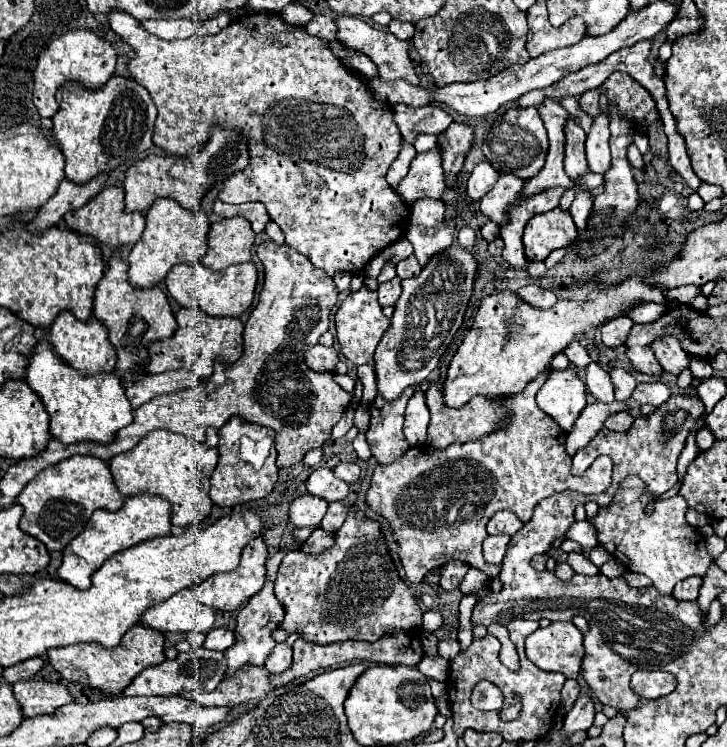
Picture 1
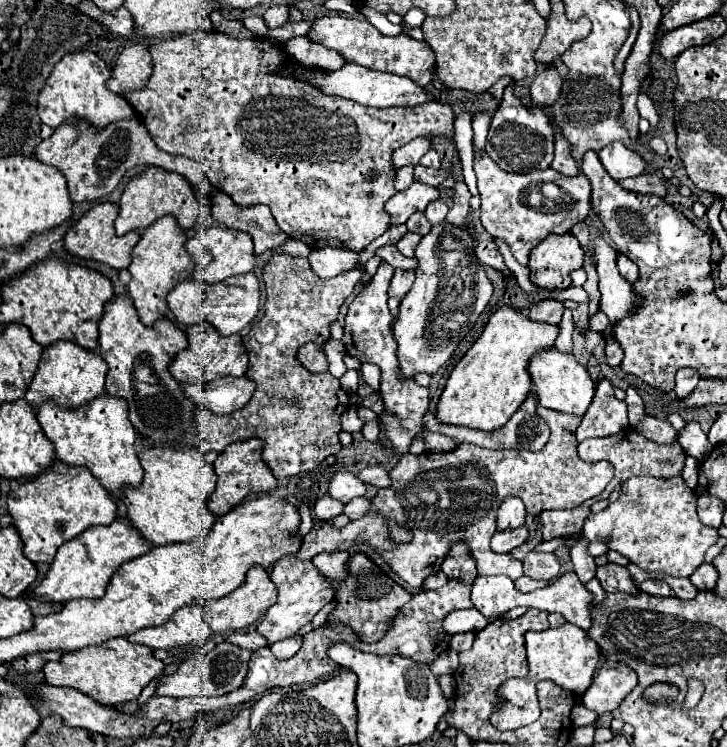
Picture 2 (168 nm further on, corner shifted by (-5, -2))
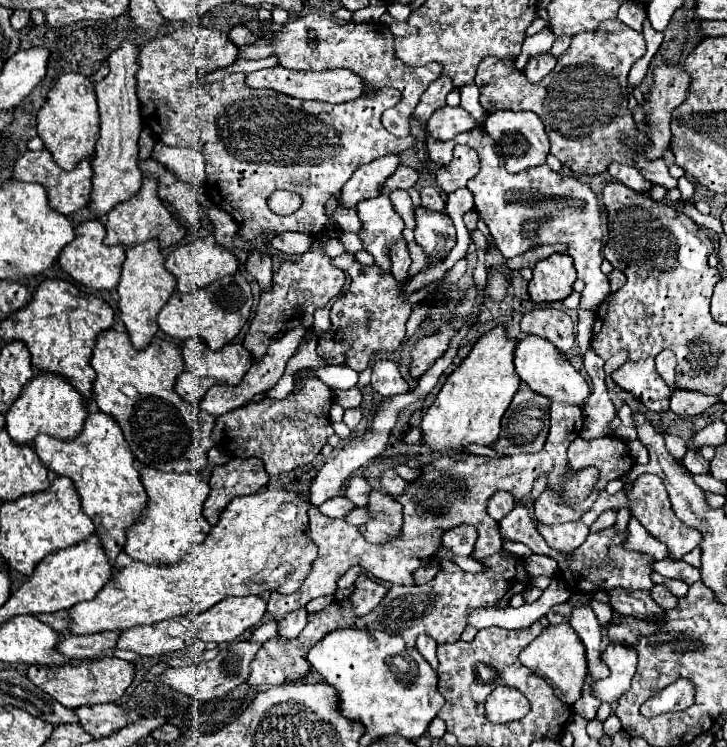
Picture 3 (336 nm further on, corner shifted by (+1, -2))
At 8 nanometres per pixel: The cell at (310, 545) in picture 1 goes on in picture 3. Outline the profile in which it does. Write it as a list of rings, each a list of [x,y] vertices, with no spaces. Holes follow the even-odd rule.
[[[354,566],[354,568],[350,568],[340,580],[338,580],[338,586],[340,588],[350,588],[354,582],[356,582],[356,578],[362,574],[362,568],[358,568],[358,566]]]

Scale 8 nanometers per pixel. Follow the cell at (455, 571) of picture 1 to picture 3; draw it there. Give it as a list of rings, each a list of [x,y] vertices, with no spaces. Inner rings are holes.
[[[456,526],[442,534],[442,544],[454,554],[470,556],[470,552],[474,550],[476,538],[478,538],[478,532],[474,530],[474,526]]]

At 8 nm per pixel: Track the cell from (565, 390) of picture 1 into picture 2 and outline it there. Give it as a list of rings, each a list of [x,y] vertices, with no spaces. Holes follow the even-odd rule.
[[[554,348],[544,350],[544,354],[536,354],[530,360],[528,372],[534,382],[534,394],[542,406],[556,410],[556,412],[572,414],[572,416],[584,416],[594,396],[594,382],[588,370],[572,354],[564,354]]]

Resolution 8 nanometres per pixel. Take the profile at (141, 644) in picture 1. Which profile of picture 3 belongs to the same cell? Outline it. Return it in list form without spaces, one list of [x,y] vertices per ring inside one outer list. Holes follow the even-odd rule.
[[[100,658],[94,662],[80,662],[74,666],[62,666],[58,670],[44,670],[42,666],[30,666],[26,676],[42,692],[50,694],[62,706],[74,710],[80,706],[94,706],[94,704],[120,700],[122,694],[126,692],[126,688],[132,684],[134,664],[120,660],[120,658]]]

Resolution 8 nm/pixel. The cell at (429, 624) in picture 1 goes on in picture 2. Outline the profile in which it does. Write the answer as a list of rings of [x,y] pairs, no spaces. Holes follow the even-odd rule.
[[[468,608],[468,610],[454,610],[450,612],[442,626],[448,634],[458,634],[458,632],[476,632],[482,630],[488,624],[488,620],[476,610],[476,608]]]

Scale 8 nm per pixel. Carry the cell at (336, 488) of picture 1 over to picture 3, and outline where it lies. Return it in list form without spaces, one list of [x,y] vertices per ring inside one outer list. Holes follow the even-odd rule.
[[[352,476],[352,478],[348,480],[348,486],[346,486],[346,490],[344,490],[344,496],[350,498],[356,506],[366,506],[370,492],[372,492],[372,486],[370,486],[364,478]]]

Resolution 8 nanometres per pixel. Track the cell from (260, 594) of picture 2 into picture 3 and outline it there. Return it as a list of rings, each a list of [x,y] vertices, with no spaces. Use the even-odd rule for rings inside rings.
[[[258,596],[224,598],[194,620],[196,638],[202,642],[232,642],[244,630],[256,626],[266,612],[266,602]]]

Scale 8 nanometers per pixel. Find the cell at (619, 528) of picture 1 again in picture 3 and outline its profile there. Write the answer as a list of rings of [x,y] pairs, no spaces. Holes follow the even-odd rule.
[[[642,474],[640,478],[636,478],[636,480],[634,480],[634,488],[630,490],[630,494],[626,494],[624,490],[618,492],[618,494],[608,494],[606,490],[602,490],[600,496],[598,496],[598,500],[594,502],[594,506],[592,506],[590,510],[586,510],[586,514],[582,514],[582,522],[584,522],[586,526],[592,526],[594,520],[596,520],[602,512],[606,512],[608,508],[622,508],[622,506],[628,506],[628,508],[630,508],[630,514],[634,514],[634,516],[640,520],[640,524],[642,524],[656,540],[660,540],[660,542],[664,542],[664,544],[668,546],[672,560],[682,560],[682,556],[688,554],[692,548],[696,548],[696,546],[700,544],[700,540],[702,540],[702,534],[700,534],[698,530],[688,528],[686,524],[678,522],[678,518],[676,518],[676,514],[674,514],[674,510],[672,510],[672,506],[670,506],[670,500],[668,500],[664,482],[662,482],[658,476],[654,476],[654,474]]]

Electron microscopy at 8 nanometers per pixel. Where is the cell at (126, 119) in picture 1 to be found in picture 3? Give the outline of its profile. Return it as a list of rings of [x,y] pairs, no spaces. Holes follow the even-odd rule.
[[[44,148],[40,152],[26,152],[14,166],[14,174],[12,174],[14,180],[18,182],[38,182],[46,188],[46,194],[48,194],[48,202],[50,202],[50,208],[56,210],[58,214],[72,214],[80,208],[86,206],[86,202],[90,200],[90,192],[92,192],[92,168],[90,168],[90,158],[82,160],[72,172],[64,172],[62,168],[56,166],[56,162],[52,160],[50,152]]]

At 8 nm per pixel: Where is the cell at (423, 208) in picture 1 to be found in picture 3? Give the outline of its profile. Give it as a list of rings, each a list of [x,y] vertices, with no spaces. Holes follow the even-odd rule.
[[[426,186],[420,190],[420,196],[422,196],[422,206],[428,208],[428,210],[438,210],[442,212],[446,202],[444,202],[444,196],[442,196],[442,190],[438,190],[436,186]]]

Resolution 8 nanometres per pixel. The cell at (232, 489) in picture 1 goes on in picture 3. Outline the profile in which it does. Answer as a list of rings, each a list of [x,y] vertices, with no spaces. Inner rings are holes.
[[[232,458],[228,464],[214,468],[208,484],[212,490],[204,504],[204,516],[214,526],[232,498],[262,490],[268,484],[268,474],[258,458]]]

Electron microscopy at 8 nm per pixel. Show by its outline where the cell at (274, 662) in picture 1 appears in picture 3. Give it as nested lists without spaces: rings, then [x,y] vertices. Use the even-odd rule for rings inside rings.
[[[306,608],[294,610],[294,612],[286,614],[286,618],[282,618],[282,622],[278,622],[280,636],[284,636],[284,638],[296,638],[296,636],[304,630],[306,622],[308,622],[308,612],[306,612]]]

